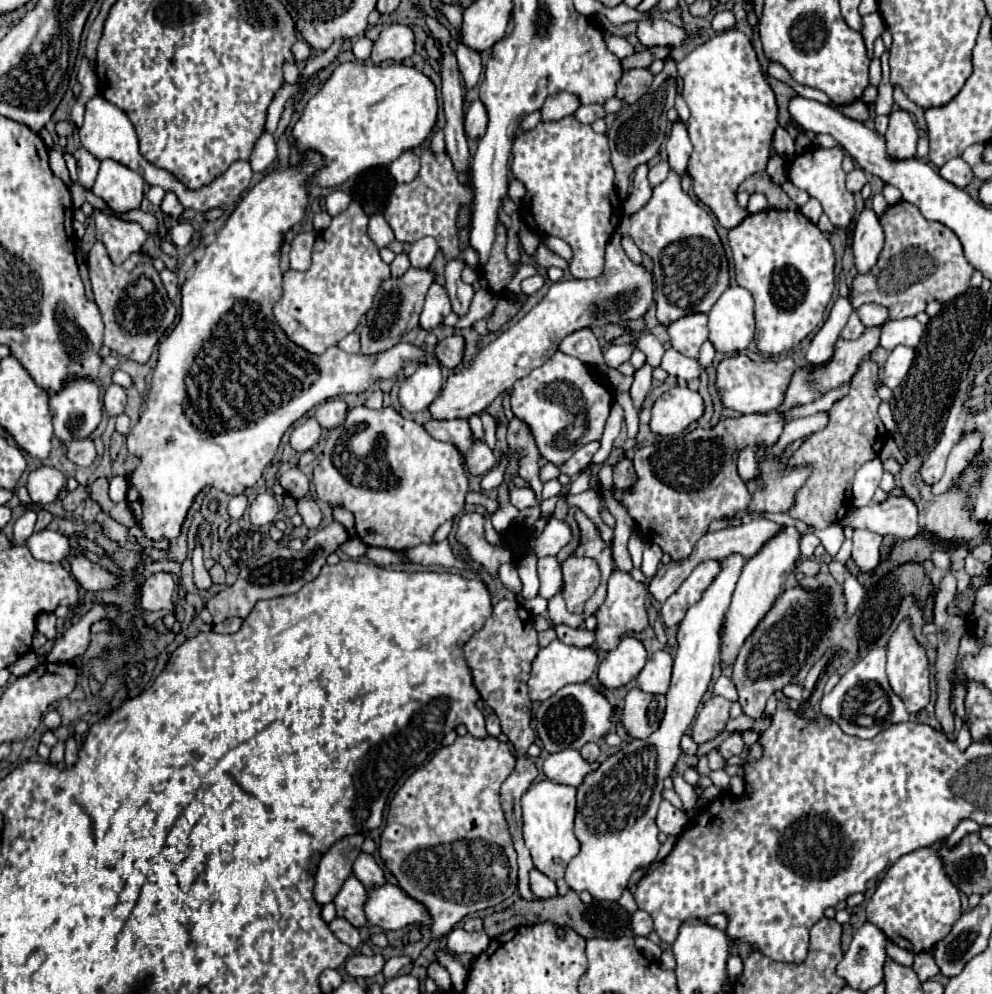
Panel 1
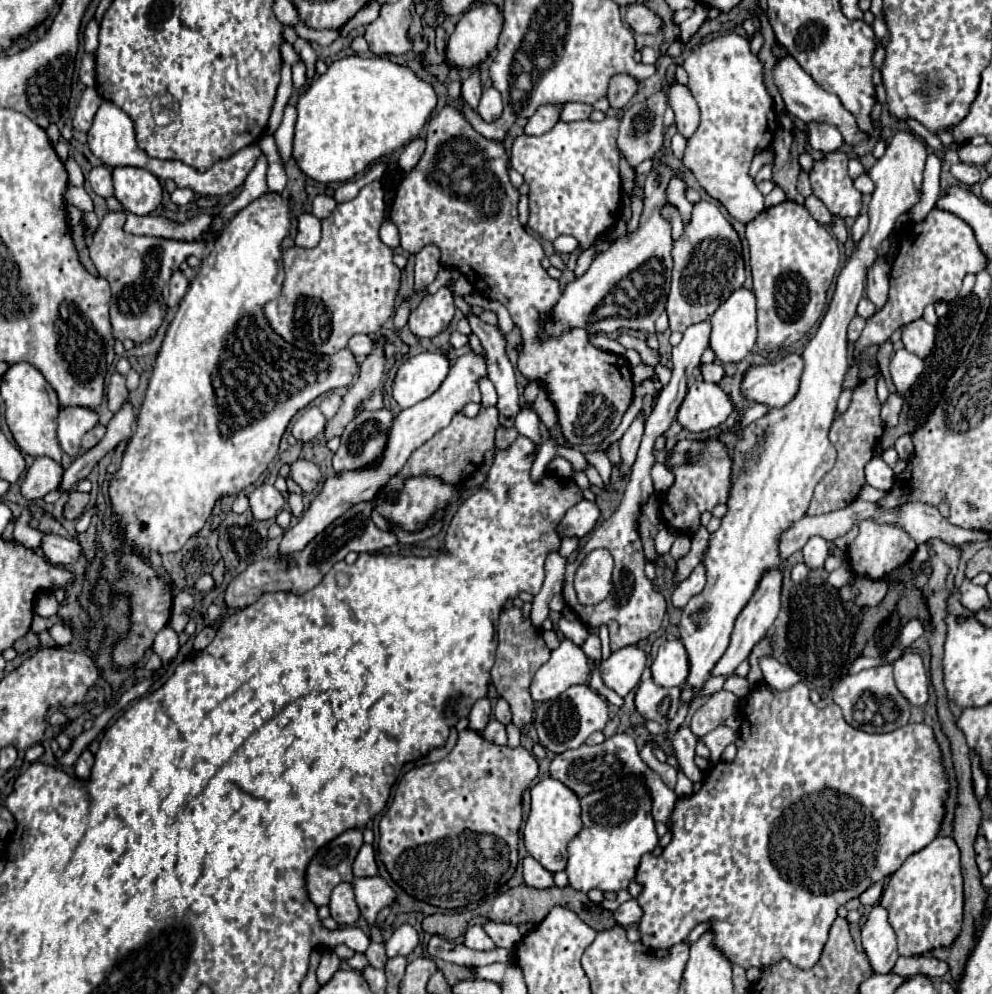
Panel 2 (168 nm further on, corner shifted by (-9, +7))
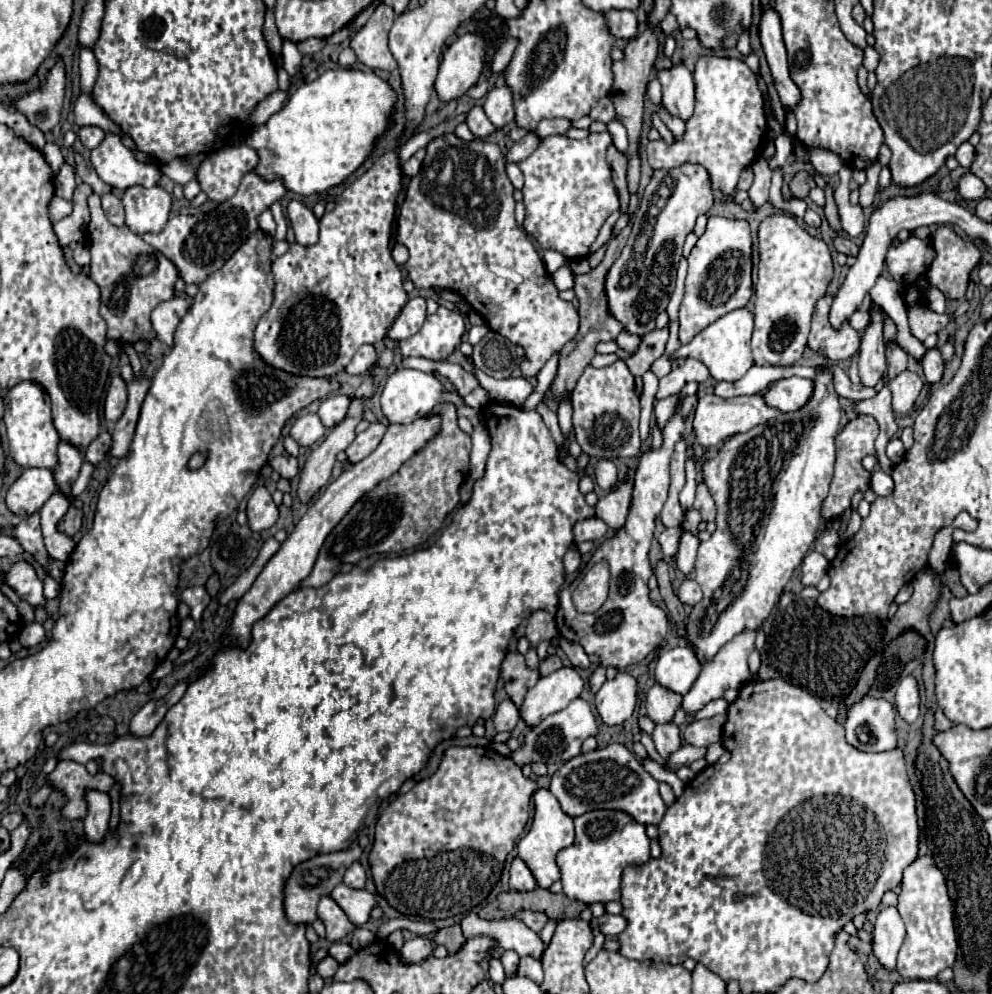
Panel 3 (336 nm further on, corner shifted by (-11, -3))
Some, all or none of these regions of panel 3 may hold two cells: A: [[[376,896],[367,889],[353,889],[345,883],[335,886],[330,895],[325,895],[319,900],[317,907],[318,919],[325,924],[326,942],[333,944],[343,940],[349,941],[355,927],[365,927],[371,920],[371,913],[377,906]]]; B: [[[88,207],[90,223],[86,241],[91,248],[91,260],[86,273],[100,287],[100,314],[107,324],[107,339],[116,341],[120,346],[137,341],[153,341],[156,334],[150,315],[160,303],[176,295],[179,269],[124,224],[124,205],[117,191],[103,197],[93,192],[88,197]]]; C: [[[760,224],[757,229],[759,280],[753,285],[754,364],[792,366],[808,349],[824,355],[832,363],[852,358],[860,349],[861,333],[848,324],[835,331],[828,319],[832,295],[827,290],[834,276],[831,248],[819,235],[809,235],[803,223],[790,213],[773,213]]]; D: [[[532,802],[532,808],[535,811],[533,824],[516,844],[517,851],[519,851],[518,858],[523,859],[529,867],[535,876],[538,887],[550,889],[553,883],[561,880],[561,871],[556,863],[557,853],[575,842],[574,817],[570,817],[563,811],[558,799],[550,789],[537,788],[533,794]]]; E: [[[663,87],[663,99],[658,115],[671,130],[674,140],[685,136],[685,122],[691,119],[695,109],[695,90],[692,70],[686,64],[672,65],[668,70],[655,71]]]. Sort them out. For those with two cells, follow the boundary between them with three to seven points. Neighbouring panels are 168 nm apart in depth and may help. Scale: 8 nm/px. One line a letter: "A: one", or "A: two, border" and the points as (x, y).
A: two, border (330, 895), (343, 911), (355, 926)
B: two, border (100, 197), (104, 214), (114, 224), (124, 224)
C: two, border (828, 292), (815, 304), (807, 338), (808, 348)
D: one
E: two, border (661, 108), (664, 108), (671, 115), (677, 116), (684, 122)

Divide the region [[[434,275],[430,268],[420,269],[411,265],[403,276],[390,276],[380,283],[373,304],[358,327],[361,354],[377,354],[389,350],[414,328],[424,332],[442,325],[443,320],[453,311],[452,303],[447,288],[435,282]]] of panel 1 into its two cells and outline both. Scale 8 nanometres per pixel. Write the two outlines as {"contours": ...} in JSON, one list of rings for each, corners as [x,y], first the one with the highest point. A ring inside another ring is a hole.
{"contours":[[[[410,266],[401,277],[390,276],[377,289],[374,301],[358,327],[361,337],[361,354],[377,354],[389,350],[400,342],[401,338],[414,328],[419,327],[420,313],[424,309],[425,296],[434,283],[434,272],[430,268]]],[[[434,282],[430,285],[425,296],[424,309],[420,313],[419,329],[432,331],[452,312],[452,303],[447,288]]]]}

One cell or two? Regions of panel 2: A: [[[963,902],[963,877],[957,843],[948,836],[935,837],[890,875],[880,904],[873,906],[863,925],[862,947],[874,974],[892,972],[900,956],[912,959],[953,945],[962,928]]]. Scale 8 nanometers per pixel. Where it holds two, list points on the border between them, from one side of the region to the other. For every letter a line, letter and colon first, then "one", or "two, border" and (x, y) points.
A: two, border (880, 904), (887, 910), (888, 923), (895, 934), (896, 950), (899, 956)

